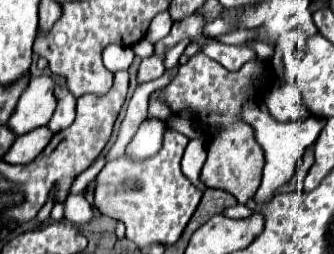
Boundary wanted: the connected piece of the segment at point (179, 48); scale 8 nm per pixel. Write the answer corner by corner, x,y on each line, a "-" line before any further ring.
182,40
182,42
178,42
174,48
166,50
166,54
164,54
164,68
166,68
166,72
172,70
172,68
176,68
178,58
182,56
182,52
184,52
184,48
186,48
188,44
190,44
190,40

